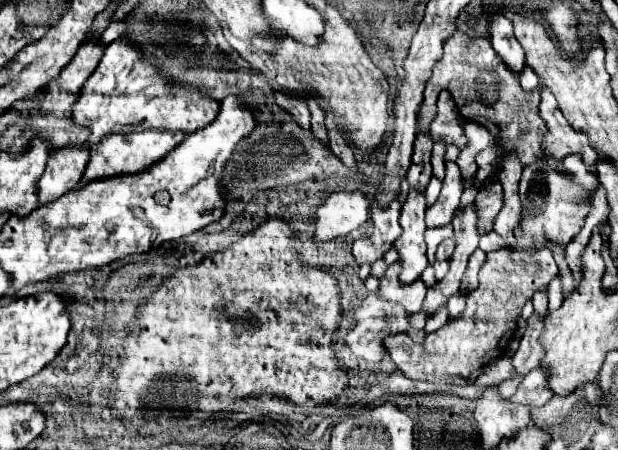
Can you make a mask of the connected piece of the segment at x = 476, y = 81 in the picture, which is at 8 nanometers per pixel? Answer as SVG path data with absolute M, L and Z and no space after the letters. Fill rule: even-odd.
M455 31L453 37L449 37L445 41L443 57L441 57L443 61L441 59L437 61L437 67L433 67L433 75L431 75L427 87L425 87L425 97L423 97L423 111L425 113L419 111L419 127L427 129L429 123L435 119L437 95L439 95L439 91L447 89L451 93L451 97L455 99L455 103L457 103L457 99L463 97L465 105L457 107L457 109L465 119L469 115L467 107L473 109L473 103L485 103L485 111L481 111L475 121L485 125L489 129L489 133L499 143L507 141L507 139L517 139L525 131L525 145L517 147L517 155L519 155L523 167L525 167L525 163L529 165L529 161L537 161L543 155L541 141L543 141L543 135L545 135L545 123L537 113L539 91L523 93L519 89L517 75L513 75L513 71L509 71L509 67L505 67L505 63L501 63L501 57L493 51L487 37L469 37L463 31ZM453 37L455 37L455 41L453 41Z

